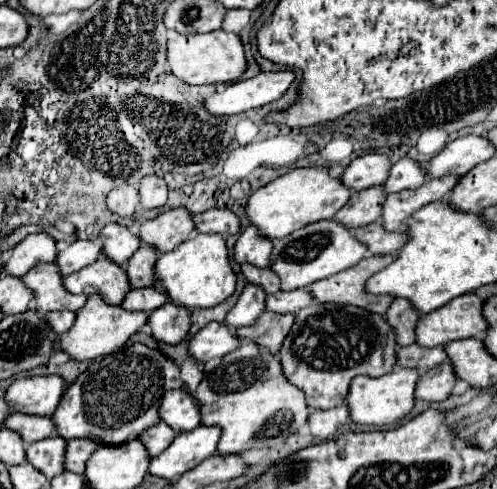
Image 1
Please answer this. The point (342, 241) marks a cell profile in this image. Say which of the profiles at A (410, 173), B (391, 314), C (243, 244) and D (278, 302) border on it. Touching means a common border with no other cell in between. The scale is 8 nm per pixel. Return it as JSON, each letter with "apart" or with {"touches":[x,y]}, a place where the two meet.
{"A":"apart","B":"apart","C":{"touches":[270,254]},"D":{"touches":[293,289]}}

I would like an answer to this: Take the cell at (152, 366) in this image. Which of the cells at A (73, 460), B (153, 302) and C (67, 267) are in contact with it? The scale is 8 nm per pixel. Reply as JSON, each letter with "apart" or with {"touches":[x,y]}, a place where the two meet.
{"A":{"touches":[84,438]},"B":"apart","C":"apart"}

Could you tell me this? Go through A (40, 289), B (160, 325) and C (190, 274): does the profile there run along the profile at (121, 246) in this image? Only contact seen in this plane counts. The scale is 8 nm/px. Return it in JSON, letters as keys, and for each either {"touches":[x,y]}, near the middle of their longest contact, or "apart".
{"A":"apart","B":"apart","C":"apart"}

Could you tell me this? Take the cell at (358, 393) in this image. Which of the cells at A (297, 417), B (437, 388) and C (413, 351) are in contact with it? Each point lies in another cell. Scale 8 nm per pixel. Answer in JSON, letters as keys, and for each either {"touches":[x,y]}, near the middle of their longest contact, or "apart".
{"A":"apart","B":{"touches":[414,387]},"C":{"touches":[408,367]}}

